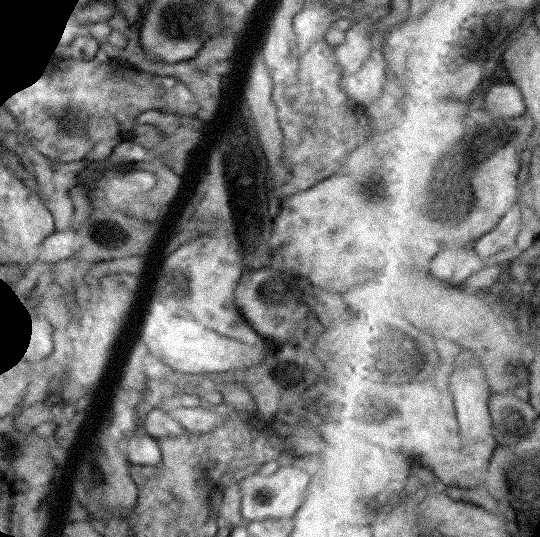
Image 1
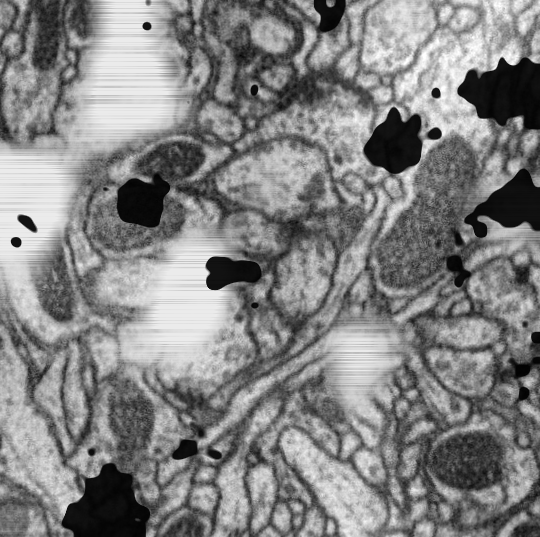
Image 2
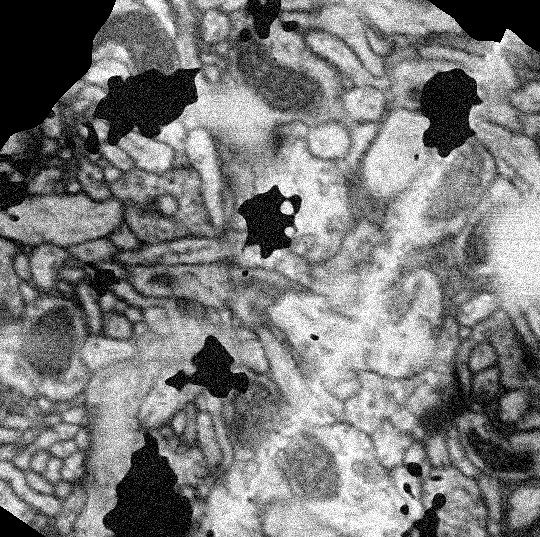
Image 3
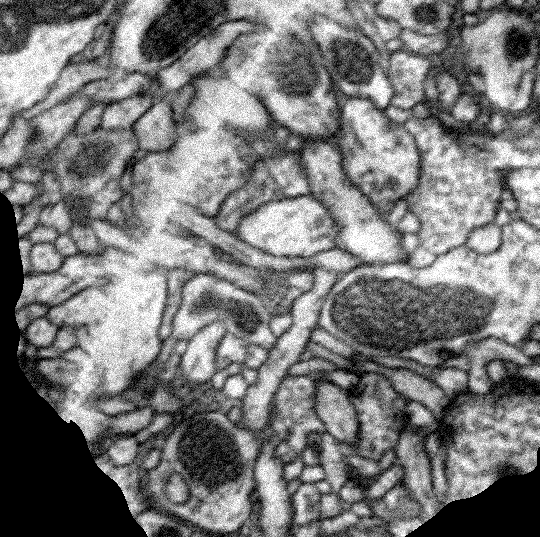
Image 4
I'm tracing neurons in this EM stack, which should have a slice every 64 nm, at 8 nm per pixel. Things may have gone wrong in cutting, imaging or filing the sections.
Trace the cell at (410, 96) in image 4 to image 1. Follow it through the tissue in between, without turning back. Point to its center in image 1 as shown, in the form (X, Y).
(240, 397)

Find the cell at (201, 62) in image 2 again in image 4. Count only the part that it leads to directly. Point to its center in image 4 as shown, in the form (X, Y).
(412, 43)

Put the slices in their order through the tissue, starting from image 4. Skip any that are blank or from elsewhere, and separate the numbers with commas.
4, 2, 3, 1

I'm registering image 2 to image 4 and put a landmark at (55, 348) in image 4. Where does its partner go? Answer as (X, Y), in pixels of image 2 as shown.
(286, 534)

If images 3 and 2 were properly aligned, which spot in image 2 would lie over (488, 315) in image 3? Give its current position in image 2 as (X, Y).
(220, 114)

